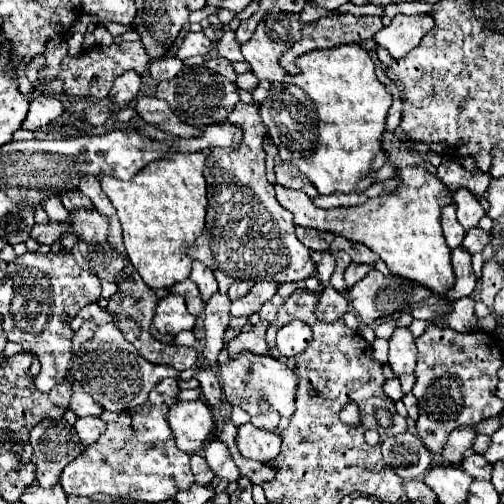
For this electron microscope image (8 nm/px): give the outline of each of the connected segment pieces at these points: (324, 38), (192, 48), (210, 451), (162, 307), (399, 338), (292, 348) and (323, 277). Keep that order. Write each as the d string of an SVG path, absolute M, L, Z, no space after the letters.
M330 14L318 18L310 24L304 24L302 38L282 54L280 64L286 72L298 74L296 58L300 54L322 50L322 48L336 48L340 44L360 42L364 38L372 38L382 28L380 16L352 16L352 14Z
M188 32L186 38L182 40L178 52L176 52L176 58L186 60L186 58L192 58L192 56L208 54L210 46L212 46L212 42L204 36L204 32Z
M218 438L210 440L204 448L204 458L210 466L210 470L216 474L218 480L224 480L224 482L236 482L240 478L240 470L238 466L232 462L230 454L228 454L228 448L224 442L220 442Z
M168 294L166 298L158 300L154 312L154 326L160 334L178 334L182 330L192 330L196 318L188 314L186 300L176 294Z
M396 328L390 338L388 364L396 376L412 374L416 368L416 342L408 328Z
M292 320L286 324L286 328L278 330L276 334L276 350L280 356L296 356L298 352L303 352L306 344L312 340L312 332L308 324L302 324L298 320Z
M310 252L310 258L314 258L314 264L316 264L316 274L318 274L318 280L326 286L332 272L334 272L334 258L330 252Z

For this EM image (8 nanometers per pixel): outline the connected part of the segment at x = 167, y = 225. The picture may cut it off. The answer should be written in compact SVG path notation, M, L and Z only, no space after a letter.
M204 152L172 154L170 160L150 162L128 182L110 176L100 178L102 190L118 212L126 256L152 290L170 288L190 274L194 258L188 256L188 250L204 228L208 206L204 162Z

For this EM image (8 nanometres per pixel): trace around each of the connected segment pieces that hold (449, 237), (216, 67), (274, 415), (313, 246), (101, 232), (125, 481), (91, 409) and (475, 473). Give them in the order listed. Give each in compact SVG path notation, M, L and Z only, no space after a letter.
M450 204L450 206L446 206L446 208L442 210L442 230L444 230L446 244L448 244L450 248L456 248L456 246L462 244L466 232L464 232L464 228L458 224L458 220L456 220L456 208L454 208L454 204Z
M216 56L216 58L208 60L208 62L206 62L206 66L208 66L210 70L214 70L214 72L218 72L218 74L226 76L230 82L236 82L236 78L238 78L238 74L236 74L236 72L234 72L234 68L232 68L232 62L230 62L230 60L226 60L226 58Z
M278 412L259 413L258 416L252 416L252 424L266 432L274 432L278 426L278 420L280 420Z
M302 226L296 228L296 236L310 250L328 250L334 240L334 234L330 234L330 232L322 232L322 230L314 230L314 228L310 230L310 228L302 228Z
M76 210L72 234L62 240L62 252L70 252L78 242L86 244L104 244L108 236L108 222L104 216L100 216L96 210Z
M166 378L150 392L148 400L138 408L128 408L114 422L106 424L106 432L98 442L64 466L60 484L68 496L94 496L98 492L130 500L164 502L192 486L190 456L176 448L166 414L180 391L177 380Z
M74 388L70 408L76 412L76 416L100 416L104 410L92 396L86 396L86 392L82 392L82 388Z
M472 454L472 456L466 456L460 464L460 468L470 474L472 478L478 478L478 480L490 480L490 474L492 474L492 464L482 456L482 454Z

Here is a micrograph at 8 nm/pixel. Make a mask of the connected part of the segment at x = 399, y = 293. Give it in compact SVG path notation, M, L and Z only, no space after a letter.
M372 270L364 280L360 280L360 284L354 284L348 290L348 302L350 308L356 312L358 318L362 318L366 324L372 324L374 320L382 318L382 316L390 316L394 312L402 312L404 308L410 308L412 304L418 304L422 300L426 300L432 292L424 286L418 286L406 278L400 276L382 276L378 270Z

